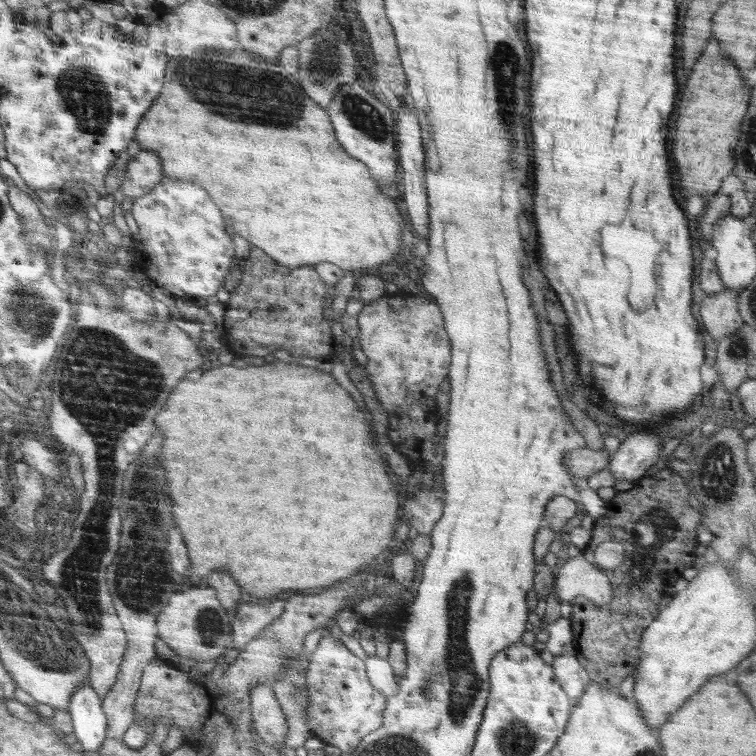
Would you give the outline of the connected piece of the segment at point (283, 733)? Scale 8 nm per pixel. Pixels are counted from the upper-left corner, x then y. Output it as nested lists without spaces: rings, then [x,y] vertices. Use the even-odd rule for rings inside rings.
[[[256,684],[251,688],[251,715],[262,742],[279,750],[287,738],[288,723],[270,685]]]

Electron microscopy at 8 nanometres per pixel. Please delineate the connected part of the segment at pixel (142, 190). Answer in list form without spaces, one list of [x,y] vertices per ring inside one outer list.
[[[142,149],[129,164],[120,196],[128,196],[135,202],[152,192],[165,177],[164,165],[159,154],[154,154],[153,150]]]

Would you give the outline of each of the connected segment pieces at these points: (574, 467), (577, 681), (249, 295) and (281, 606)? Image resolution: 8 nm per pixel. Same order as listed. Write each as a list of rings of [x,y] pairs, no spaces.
[[[584,448],[572,451],[564,456],[564,463],[574,477],[580,480],[588,480],[600,470],[607,468],[611,456],[610,450],[606,450],[606,448],[599,452]]]
[[[564,652],[562,655],[554,657],[552,667],[554,667],[556,677],[558,677],[568,698],[571,698],[572,702],[578,702],[591,680],[588,673],[575,659],[575,653]]]
[[[236,236],[236,248],[242,274],[240,284],[234,287],[226,305],[245,313],[243,318],[236,320],[231,326],[231,335],[246,348],[244,352],[238,350],[238,354],[266,356],[264,350],[274,352],[280,348],[285,352],[288,350],[287,355],[298,358],[331,358],[332,319],[328,320],[330,306],[325,301],[328,285],[324,283],[324,276],[320,276],[320,268],[313,265],[284,268],[278,261],[266,256],[260,248],[250,246],[240,236]]]
[[[276,598],[270,604],[262,602],[244,601],[234,611],[235,620],[232,623],[234,629],[233,644],[239,652],[244,650],[244,646],[272,624],[283,612],[287,605],[286,600]]]

